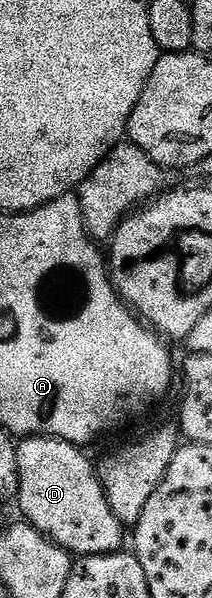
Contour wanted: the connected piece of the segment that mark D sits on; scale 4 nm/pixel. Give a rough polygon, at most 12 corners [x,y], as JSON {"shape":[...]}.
{"shape":[[17,442],[20,517],[74,556],[122,549],[98,467]]}

